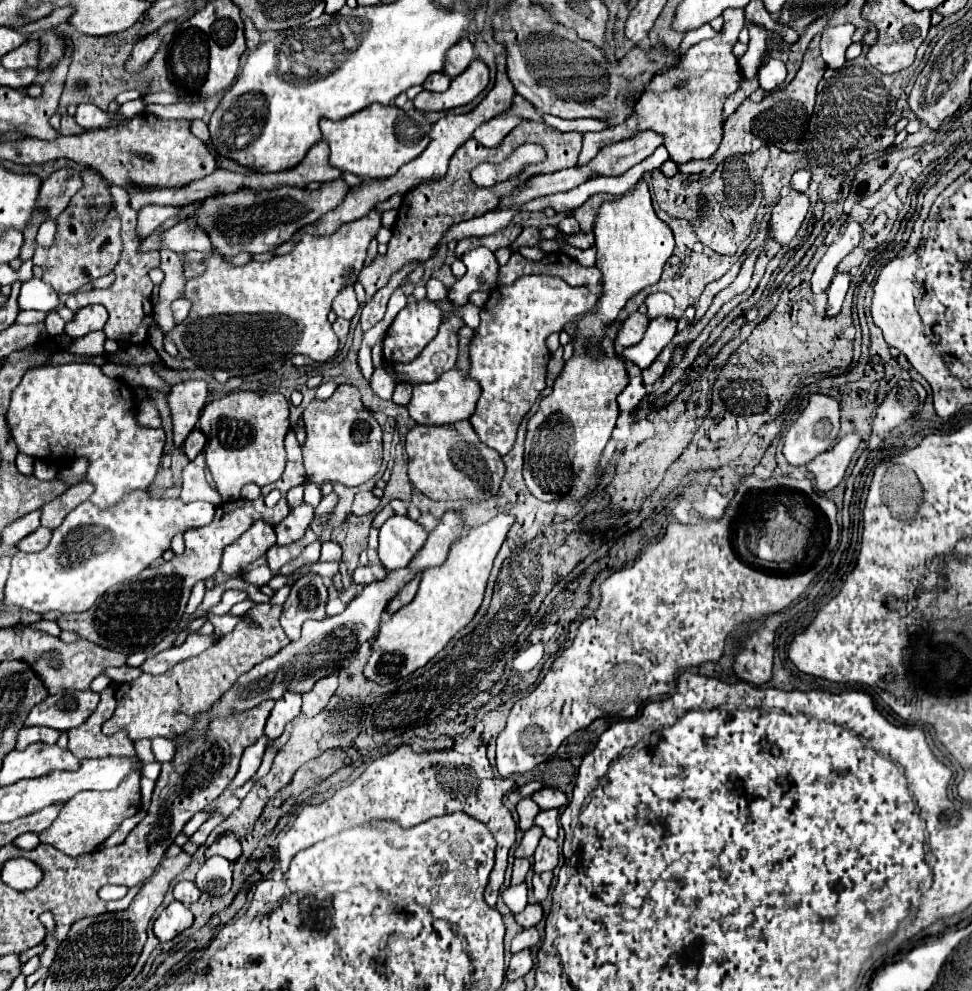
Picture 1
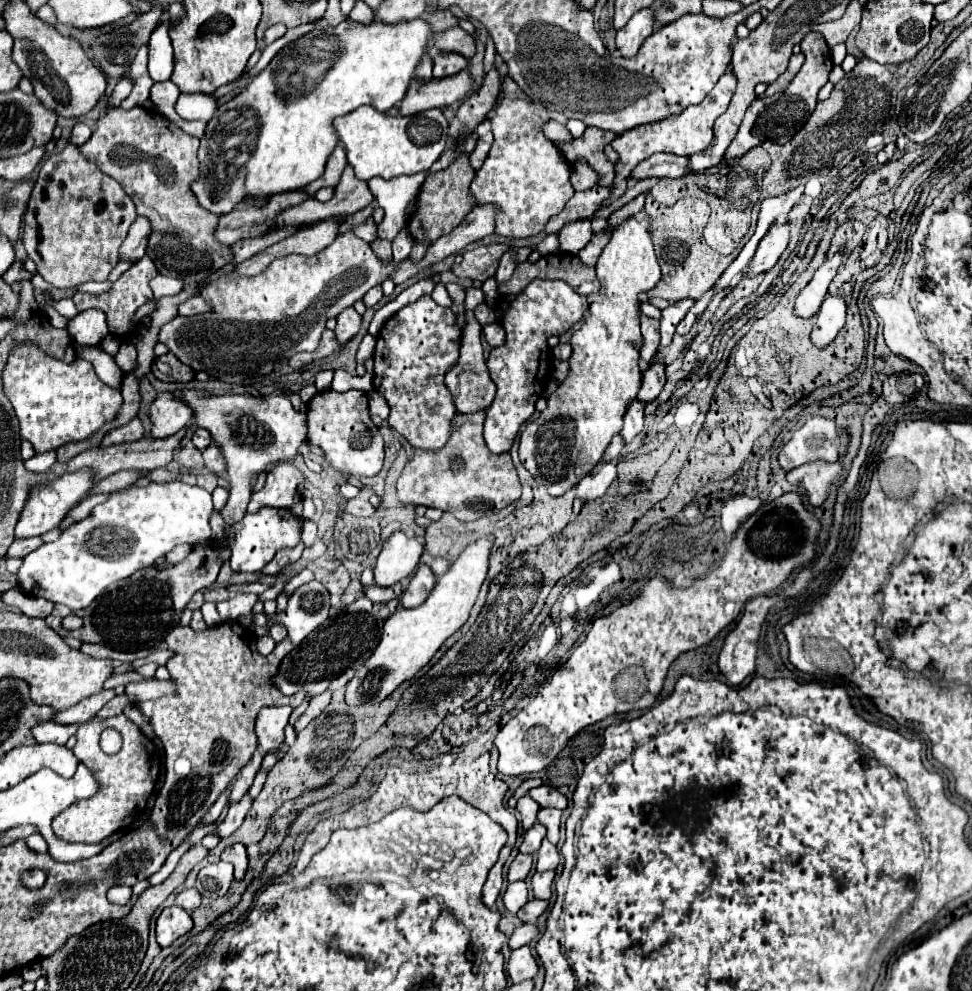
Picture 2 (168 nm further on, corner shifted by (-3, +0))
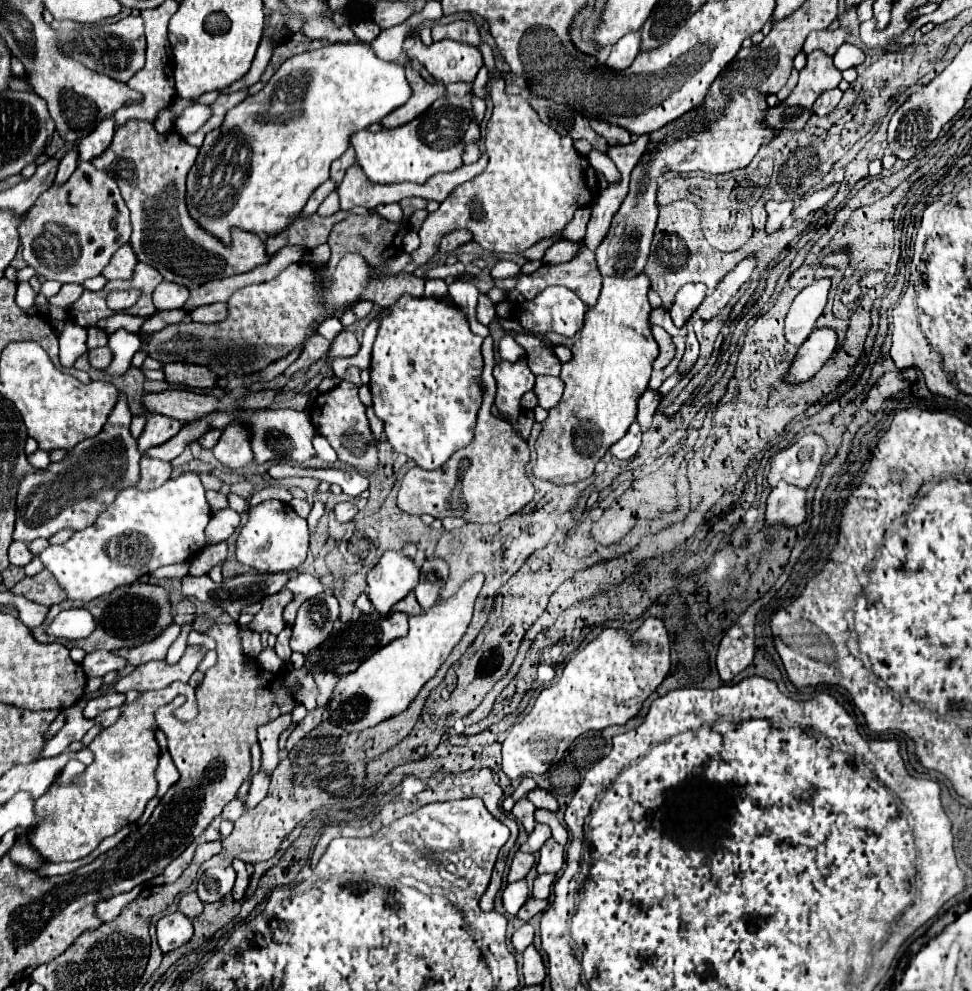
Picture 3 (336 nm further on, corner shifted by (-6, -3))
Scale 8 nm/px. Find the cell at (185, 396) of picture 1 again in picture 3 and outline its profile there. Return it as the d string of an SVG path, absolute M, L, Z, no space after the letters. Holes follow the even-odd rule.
M150 413L148 417L148 423L144 427L144 433L140 435L138 439L138 449L140 453L144 453L146 449L150 447L156 447L156 445L162 445L166 443L168 439L172 439L180 429L182 429L182 421L176 421L176 419L170 419L166 415L160 415L160 413Z

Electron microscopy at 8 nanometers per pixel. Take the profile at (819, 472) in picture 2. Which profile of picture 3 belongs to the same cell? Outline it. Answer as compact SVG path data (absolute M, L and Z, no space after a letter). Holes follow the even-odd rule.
M776 485L766 501L766 523L772 525L800 525L806 521L808 515L808 501L806 501L806 489L796 489L794 485Z

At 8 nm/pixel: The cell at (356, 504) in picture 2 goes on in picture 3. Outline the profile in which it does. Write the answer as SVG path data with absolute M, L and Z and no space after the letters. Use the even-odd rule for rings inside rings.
M350 501L334 505L334 515L336 515L338 521L350 521L350 519L356 517L356 513L358 513L358 507L354 503L350 503Z

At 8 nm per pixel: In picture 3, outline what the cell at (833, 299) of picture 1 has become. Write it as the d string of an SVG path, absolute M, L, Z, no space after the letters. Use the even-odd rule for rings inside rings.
M814 329L804 345L800 345L798 355L790 367L790 383L802 383L810 379L836 351L838 335L834 329Z

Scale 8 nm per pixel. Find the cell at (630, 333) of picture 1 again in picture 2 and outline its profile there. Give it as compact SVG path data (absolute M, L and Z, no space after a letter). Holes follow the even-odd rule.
M641 316L641 334L643 334L643 348L641 348L641 358L651 364L651 360L657 354L659 348L659 320Z

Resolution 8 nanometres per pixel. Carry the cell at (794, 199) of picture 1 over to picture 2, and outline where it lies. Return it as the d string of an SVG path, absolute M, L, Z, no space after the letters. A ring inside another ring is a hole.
M775 226L767 232L767 236L763 236L763 240L757 246L757 252L753 256L753 260L749 262L747 270L743 272L743 276L757 276L761 272L767 272L775 266L775 262L779 260L781 252L787 248L789 242L789 226Z

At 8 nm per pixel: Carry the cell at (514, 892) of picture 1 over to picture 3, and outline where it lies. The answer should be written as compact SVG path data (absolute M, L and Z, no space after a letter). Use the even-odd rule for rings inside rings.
M516 881L516 883L508 883L506 889L502 891L502 899L504 899L504 909L510 915L516 915L520 911L520 907L526 903L528 899L528 887L526 881Z

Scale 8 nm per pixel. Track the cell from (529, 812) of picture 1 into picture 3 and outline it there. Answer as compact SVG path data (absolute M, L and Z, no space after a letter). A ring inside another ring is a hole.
M524 797L522 801L518 801L518 805L514 805L514 809L512 809L512 813L514 813L514 817L524 825L524 829L530 833L532 829L534 829L534 825L536 825L536 821L534 821L534 811L536 811L536 807Z

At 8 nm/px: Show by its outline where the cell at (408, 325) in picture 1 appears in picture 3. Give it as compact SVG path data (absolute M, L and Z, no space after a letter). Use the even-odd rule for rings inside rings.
M400 297L398 305L382 317L378 337L372 349L370 365L370 391L376 415L384 421L384 433L390 445L414 459L422 469L438 469L450 459L452 453L468 445L474 437L476 413L482 403L482 391L476 379L482 373L482 337L474 335L468 327L464 313L442 299Z

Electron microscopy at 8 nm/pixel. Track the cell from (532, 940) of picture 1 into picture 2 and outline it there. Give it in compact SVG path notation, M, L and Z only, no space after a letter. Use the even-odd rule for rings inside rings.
M521 924L519 928L513 930L513 934L509 936L509 948L515 950L519 946L525 946L525 944L531 944L535 938L537 938L539 930L535 924Z

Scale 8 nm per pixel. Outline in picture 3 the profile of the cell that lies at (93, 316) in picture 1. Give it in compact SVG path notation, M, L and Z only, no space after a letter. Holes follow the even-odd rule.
M90 327L86 347L94 349L94 347L104 347L104 345L108 345L108 333L104 329L100 329L100 327Z

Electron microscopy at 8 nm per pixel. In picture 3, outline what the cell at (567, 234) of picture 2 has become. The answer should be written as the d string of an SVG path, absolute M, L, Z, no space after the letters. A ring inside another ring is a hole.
M562 239L558 241L554 247L550 247L544 255L544 261L548 263L566 263L572 259L574 253L578 253L578 249L582 249L582 241L570 241L570 239Z

